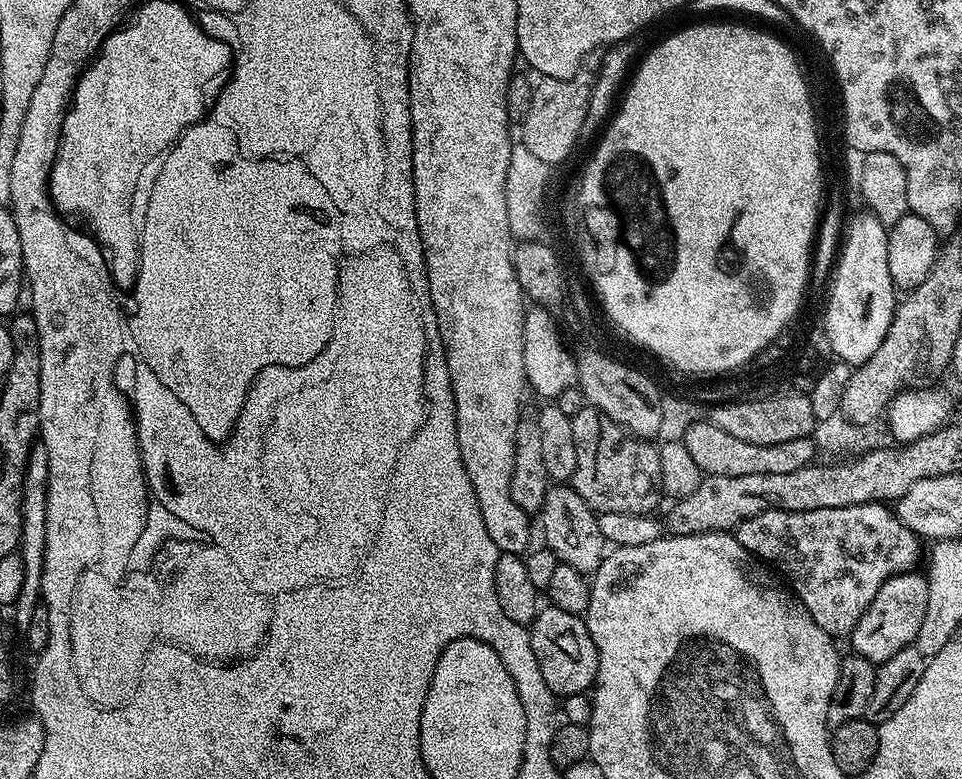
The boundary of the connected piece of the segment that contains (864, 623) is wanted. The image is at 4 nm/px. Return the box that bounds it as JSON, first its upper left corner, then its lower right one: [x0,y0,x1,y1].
[850,571,930,665]

